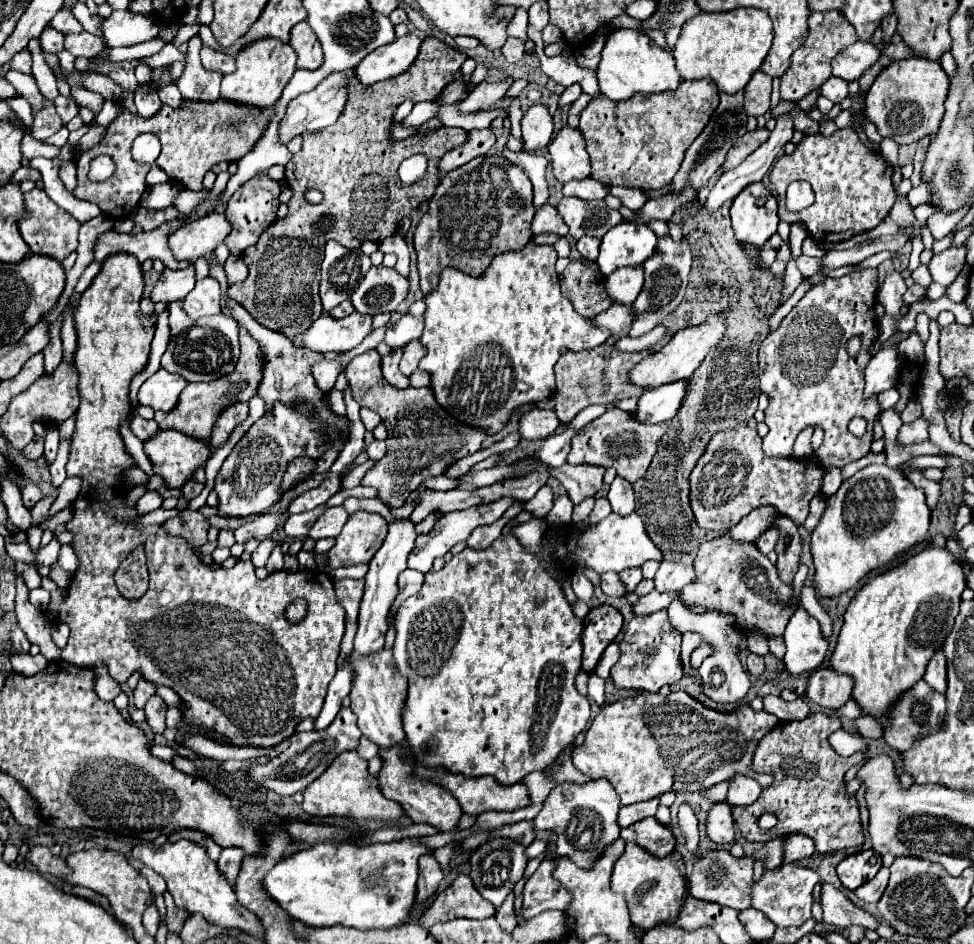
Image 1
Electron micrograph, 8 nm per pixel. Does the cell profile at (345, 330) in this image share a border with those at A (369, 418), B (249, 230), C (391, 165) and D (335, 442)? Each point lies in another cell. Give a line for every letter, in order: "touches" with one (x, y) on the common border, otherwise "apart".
A: apart
B: apart
C: touches (311, 324)
D: touches (311, 349)

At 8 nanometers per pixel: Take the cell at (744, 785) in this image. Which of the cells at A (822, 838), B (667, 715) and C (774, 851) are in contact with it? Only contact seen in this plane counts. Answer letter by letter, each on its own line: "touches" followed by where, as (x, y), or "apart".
A: touches (751, 803)
B: touches (746, 775)
C: apart

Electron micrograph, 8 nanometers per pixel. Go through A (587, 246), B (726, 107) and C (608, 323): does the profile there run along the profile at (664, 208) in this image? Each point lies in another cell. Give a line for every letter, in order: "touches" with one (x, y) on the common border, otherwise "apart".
A: apart
B: touches (683, 189)
C: apart

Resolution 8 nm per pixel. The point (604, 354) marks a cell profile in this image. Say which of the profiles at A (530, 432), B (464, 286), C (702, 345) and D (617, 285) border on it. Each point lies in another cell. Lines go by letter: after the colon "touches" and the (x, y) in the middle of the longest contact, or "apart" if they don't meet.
A: touches (557, 415)
B: touches (555, 377)
C: touches (631, 370)
D: apart

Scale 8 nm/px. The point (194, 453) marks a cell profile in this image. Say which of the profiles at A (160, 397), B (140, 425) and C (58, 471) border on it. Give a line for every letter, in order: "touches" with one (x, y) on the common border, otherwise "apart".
A: apart
B: touches (150, 436)
C: apart

